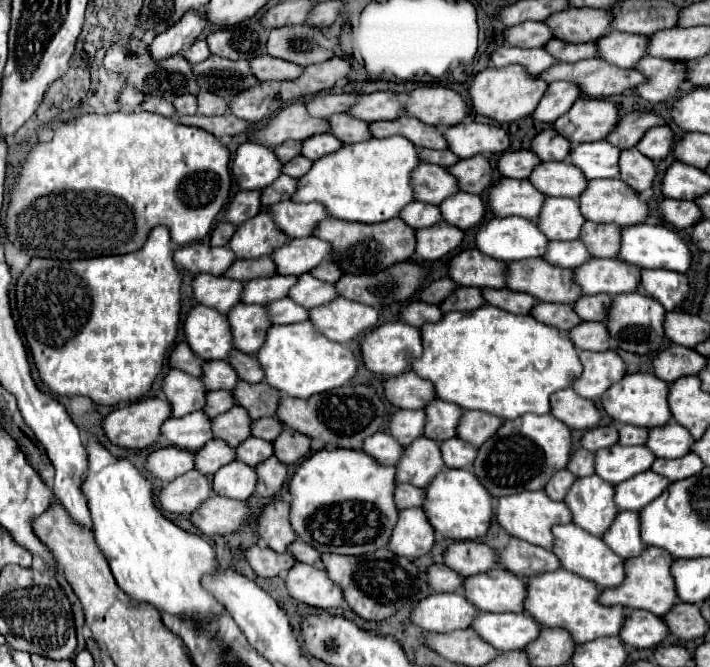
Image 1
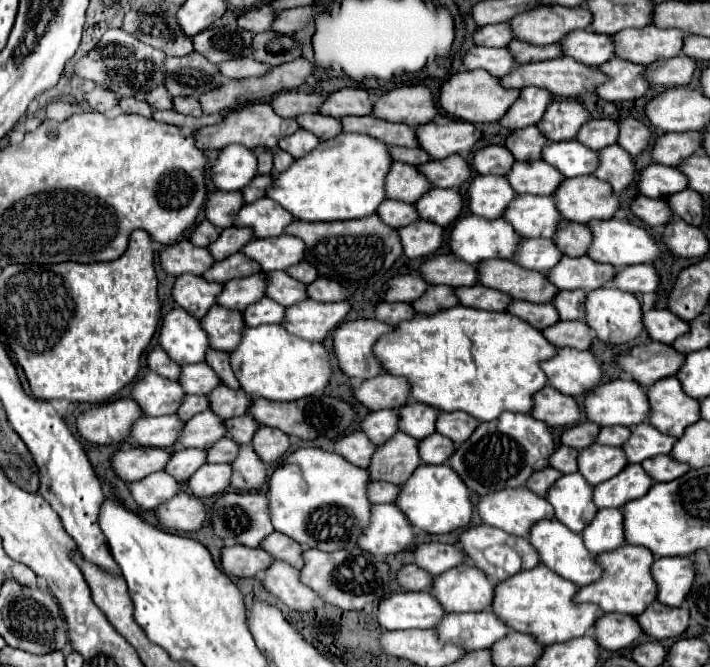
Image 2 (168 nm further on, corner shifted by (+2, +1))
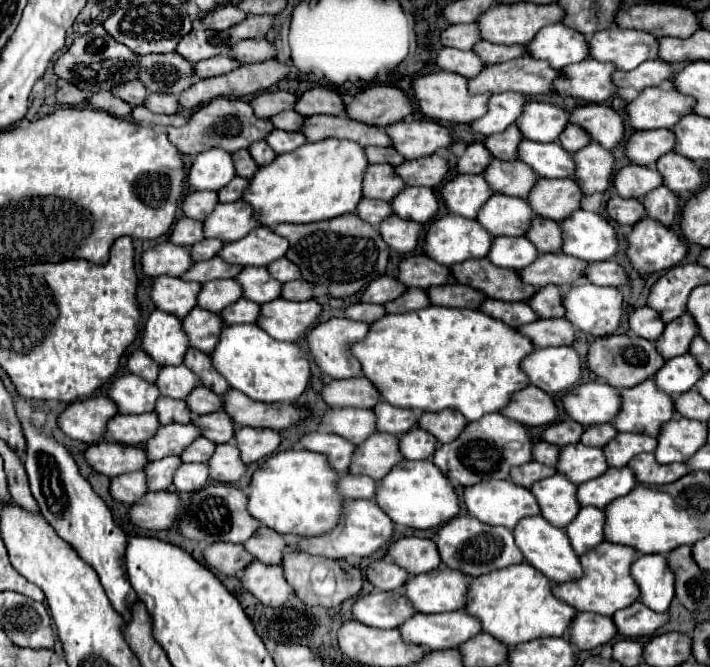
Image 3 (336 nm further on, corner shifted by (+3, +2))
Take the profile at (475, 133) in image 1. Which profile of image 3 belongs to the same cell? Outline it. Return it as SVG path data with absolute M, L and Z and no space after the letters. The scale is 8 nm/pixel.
M404 120L394 126L388 126L386 132L390 132L390 138L394 138L394 148L406 160L432 156L436 150L452 144L450 130L432 120Z

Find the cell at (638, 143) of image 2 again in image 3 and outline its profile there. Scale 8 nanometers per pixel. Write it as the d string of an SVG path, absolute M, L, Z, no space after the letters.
M586 104L570 114L570 122L580 122L584 130L590 130L594 142L612 150L624 142L624 118L610 106Z

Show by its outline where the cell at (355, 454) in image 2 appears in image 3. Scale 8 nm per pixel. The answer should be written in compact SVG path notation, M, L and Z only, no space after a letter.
M310 432L300 440L300 444L312 452L326 454L332 468L338 472L348 472L348 466L356 452L356 446L352 442L332 432Z

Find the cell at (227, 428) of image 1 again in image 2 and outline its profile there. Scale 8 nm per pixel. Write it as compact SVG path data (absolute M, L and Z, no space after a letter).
M211 409L191 417L185 421L183 435L179 435L179 443L175 443L175 449L209 449L217 439L225 437L225 425L223 419L219 419Z

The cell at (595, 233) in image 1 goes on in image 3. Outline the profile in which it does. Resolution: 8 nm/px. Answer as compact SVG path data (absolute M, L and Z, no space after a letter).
M534 218L534 226L530 228L530 234L526 234L526 238L530 238L530 242L534 242L540 252L562 250L562 228L550 218Z

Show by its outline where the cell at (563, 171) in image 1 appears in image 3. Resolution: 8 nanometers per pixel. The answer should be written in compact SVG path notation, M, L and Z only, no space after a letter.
M496 160L490 164L490 170L486 170L484 178L490 182L490 186L494 186L496 192L518 198L528 198L530 190L538 182L538 174L522 160Z

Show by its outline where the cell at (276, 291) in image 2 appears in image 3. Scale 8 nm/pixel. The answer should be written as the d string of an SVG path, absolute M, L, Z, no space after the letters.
M244 268L236 280L244 288L244 298L258 304L266 304L282 296L282 282L274 280L268 268Z

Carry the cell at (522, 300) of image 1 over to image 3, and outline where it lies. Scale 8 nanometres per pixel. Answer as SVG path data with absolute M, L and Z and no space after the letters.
M444 284L444 286L434 286L428 290L430 302L440 304L440 306L466 306L466 308L480 308L486 296L480 290L474 290L472 286L464 284Z

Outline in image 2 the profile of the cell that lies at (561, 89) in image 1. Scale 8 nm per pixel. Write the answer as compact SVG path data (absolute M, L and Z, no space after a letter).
M523 87L519 93L519 101L513 103L511 111L507 111L505 119L501 119L499 125L509 131L535 125L543 117L545 107L549 103L551 103L551 93L547 93L545 89Z

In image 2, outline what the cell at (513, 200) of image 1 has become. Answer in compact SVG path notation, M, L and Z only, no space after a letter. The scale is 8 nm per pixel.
M477 175L469 183L467 197L471 213L485 219L497 219L515 197L515 191L501 175Z

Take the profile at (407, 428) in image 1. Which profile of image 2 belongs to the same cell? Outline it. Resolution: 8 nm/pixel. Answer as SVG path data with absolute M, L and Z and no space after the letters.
M383 409L383 411L371 411L365 415L365 419L359 423L359 429L375 443L381 445L387 439L391 439L391 435L395 435L397 429L397 411L391 409Z

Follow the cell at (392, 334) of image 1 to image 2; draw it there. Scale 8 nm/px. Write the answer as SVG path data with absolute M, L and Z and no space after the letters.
M355 319L341 323L333 331L333 353L339 369L347 377L361 381L379 375L381 365L373 355L373 345L387 331L393 331L393 327L377 319Z

